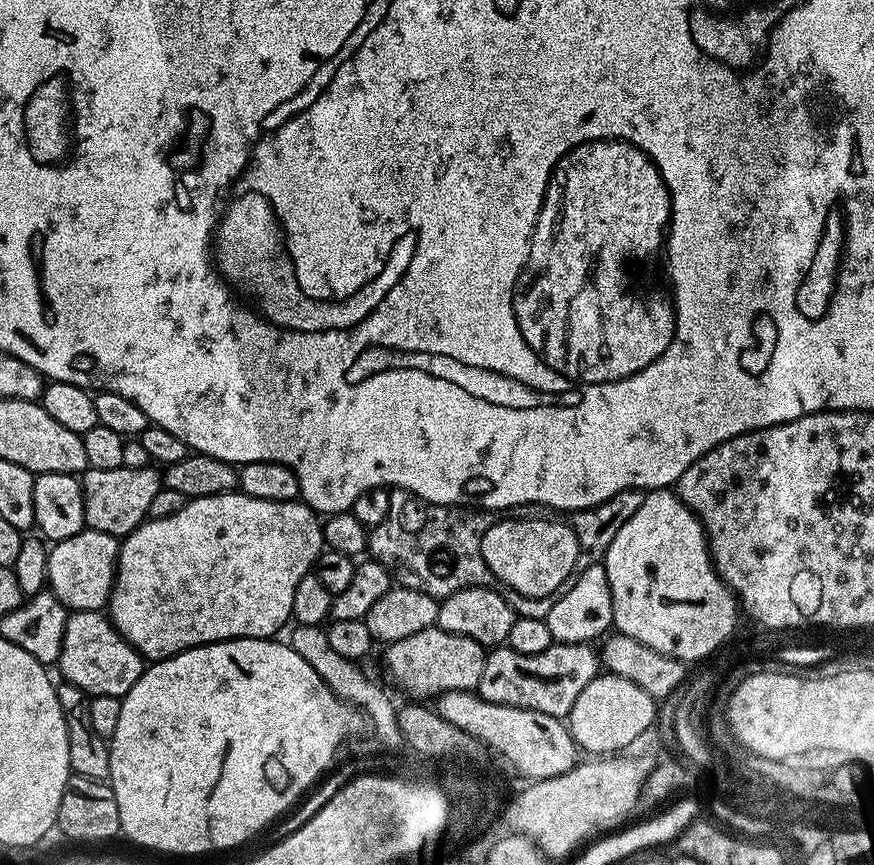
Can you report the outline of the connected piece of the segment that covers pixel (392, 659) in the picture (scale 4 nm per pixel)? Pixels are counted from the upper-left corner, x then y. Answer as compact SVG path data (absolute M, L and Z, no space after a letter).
M430 627L410 638L387 645L384 664L392 675L392 680L412 698L435 698L450 690L471 692L479 689L486 649L484 645L466 638L462 634L450 634L438 627Z

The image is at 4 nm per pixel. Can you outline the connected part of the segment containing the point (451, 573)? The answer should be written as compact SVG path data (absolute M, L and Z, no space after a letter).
M394 488L389 491L390 510L386 510L386 518L371 529L368 534L367 555L386 566L388 571L403 587L422 590L426 594L443 598L452 596L463 588L488 586L494 577L480 553L480 539L484 532L490 530L498 520L497 513L492 510L473 510L458 504L435 504L426 502L405 488Z

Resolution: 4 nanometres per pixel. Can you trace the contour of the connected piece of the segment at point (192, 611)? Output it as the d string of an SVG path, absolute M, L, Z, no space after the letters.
M233 490L210 498L188 500L182 506L182 510L178 510L178 514L170 514L170 518L157 520L149 518L138 525L129 536L123 537L120 553L116 559L116 581L112 583L112 597L108 599L106 612L112 625L123 634L126 642L130 642L130 646L137 648L148 662L165 660L185 652L187 648L197 648L219 640L241 640L242 638L267 640L275 637L276 631L284 623L292 620L294 590L298 590L298 582L302 582L302 578L315 569L316 560L325 548L321 517L299 499L290 502L266 502L262 498L250 498L245 492Z

